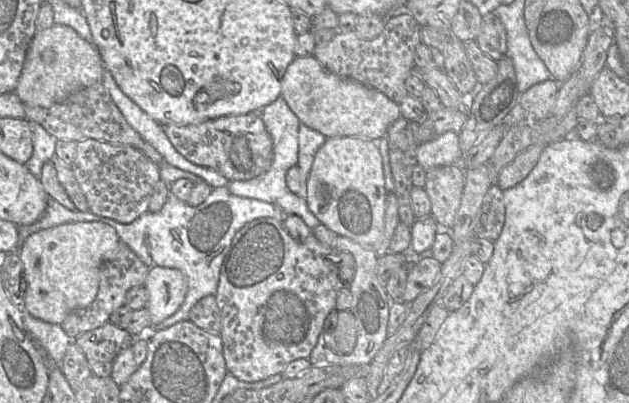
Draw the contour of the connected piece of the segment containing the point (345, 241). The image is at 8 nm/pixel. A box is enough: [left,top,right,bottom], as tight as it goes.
[308,235,391,366]

